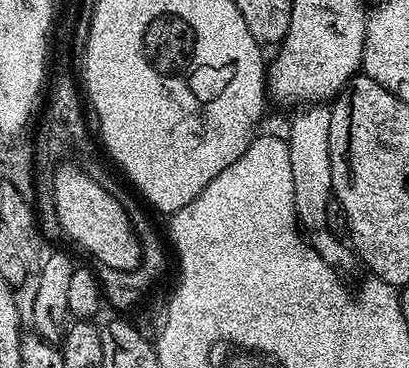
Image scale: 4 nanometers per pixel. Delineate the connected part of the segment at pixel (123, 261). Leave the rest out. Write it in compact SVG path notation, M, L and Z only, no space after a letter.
M62 164L53 171L52 183L54 182L54 214L62 225L62 230L82 250L95 254L99 263L108 268L117 270L134 270L142 260L142 246L138 242L138 234L134 231L131 215L126 215L126 210L101 186L93 182L86 174Z

